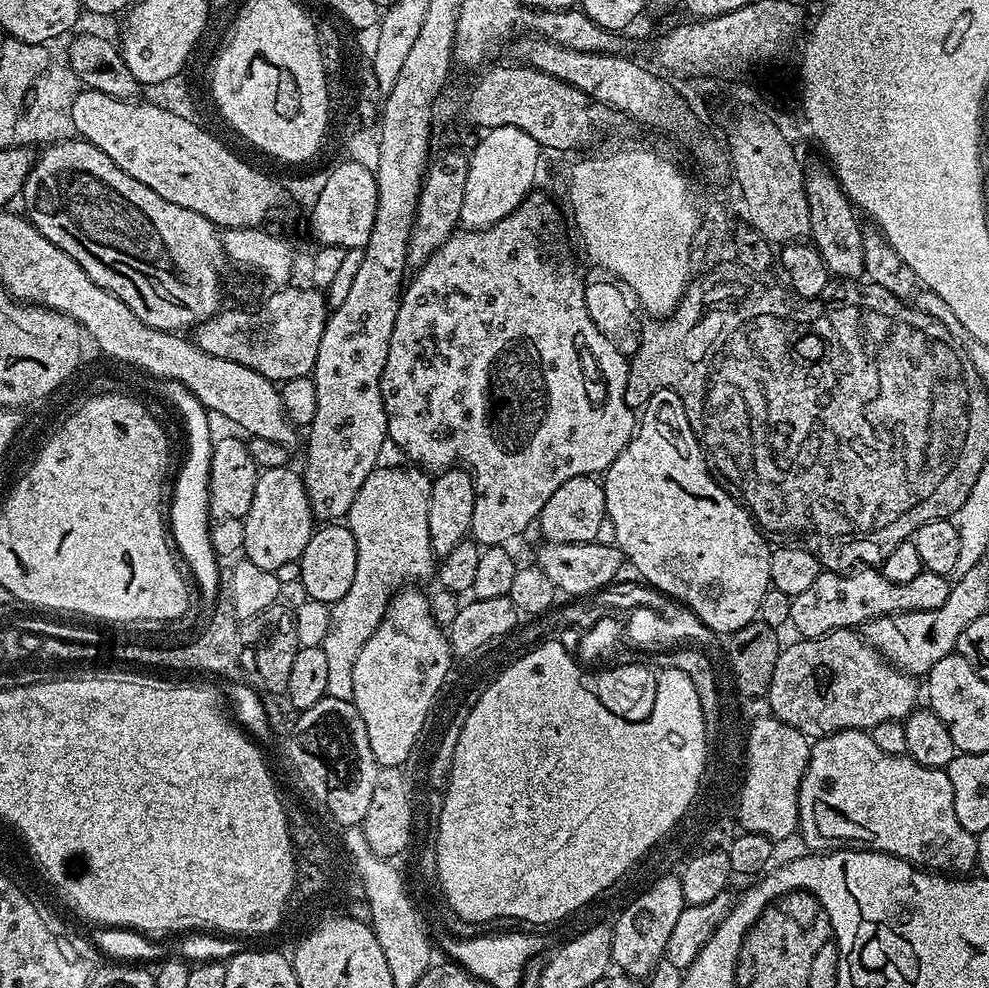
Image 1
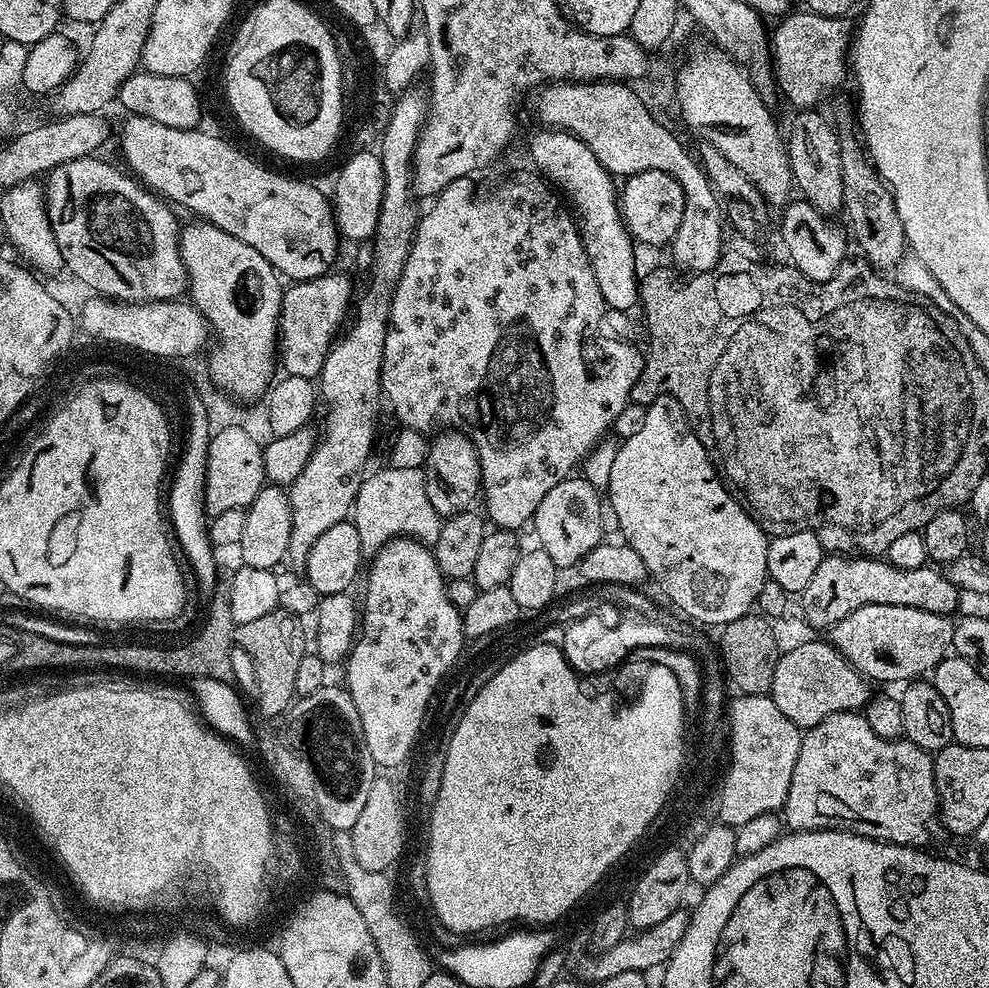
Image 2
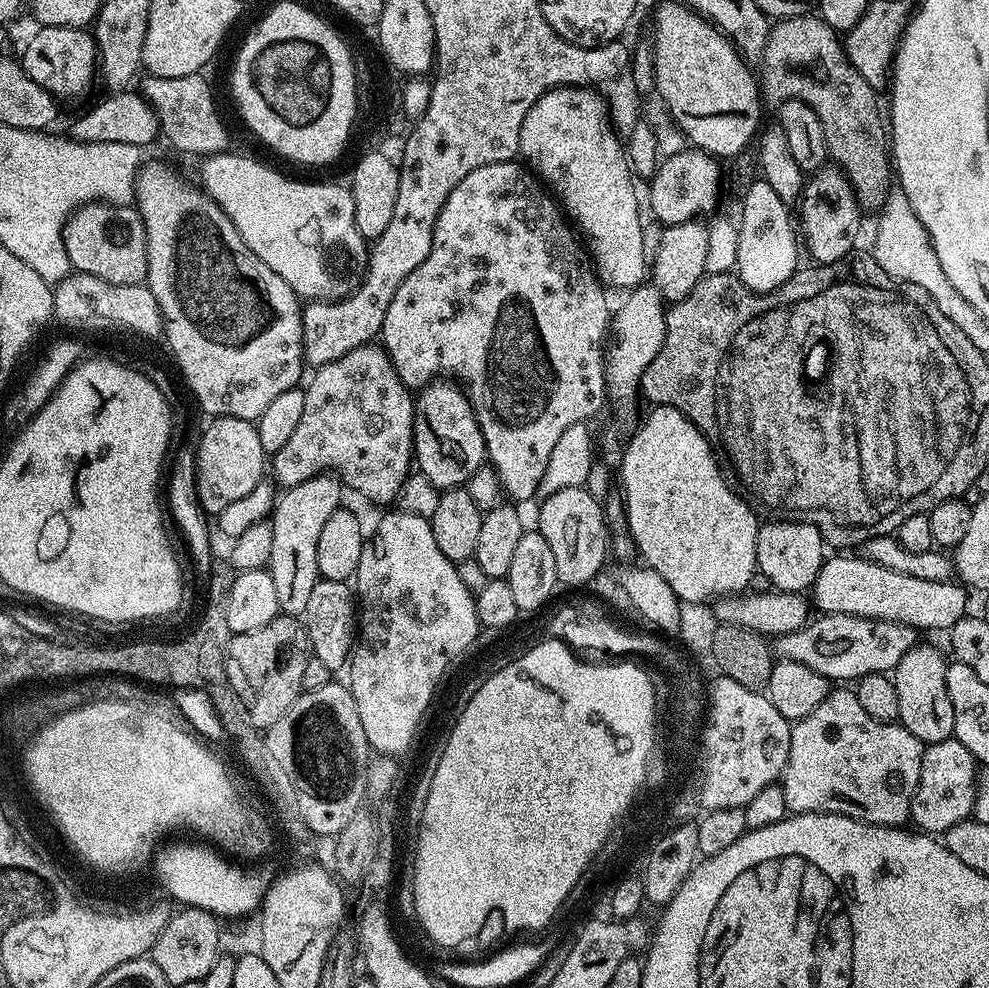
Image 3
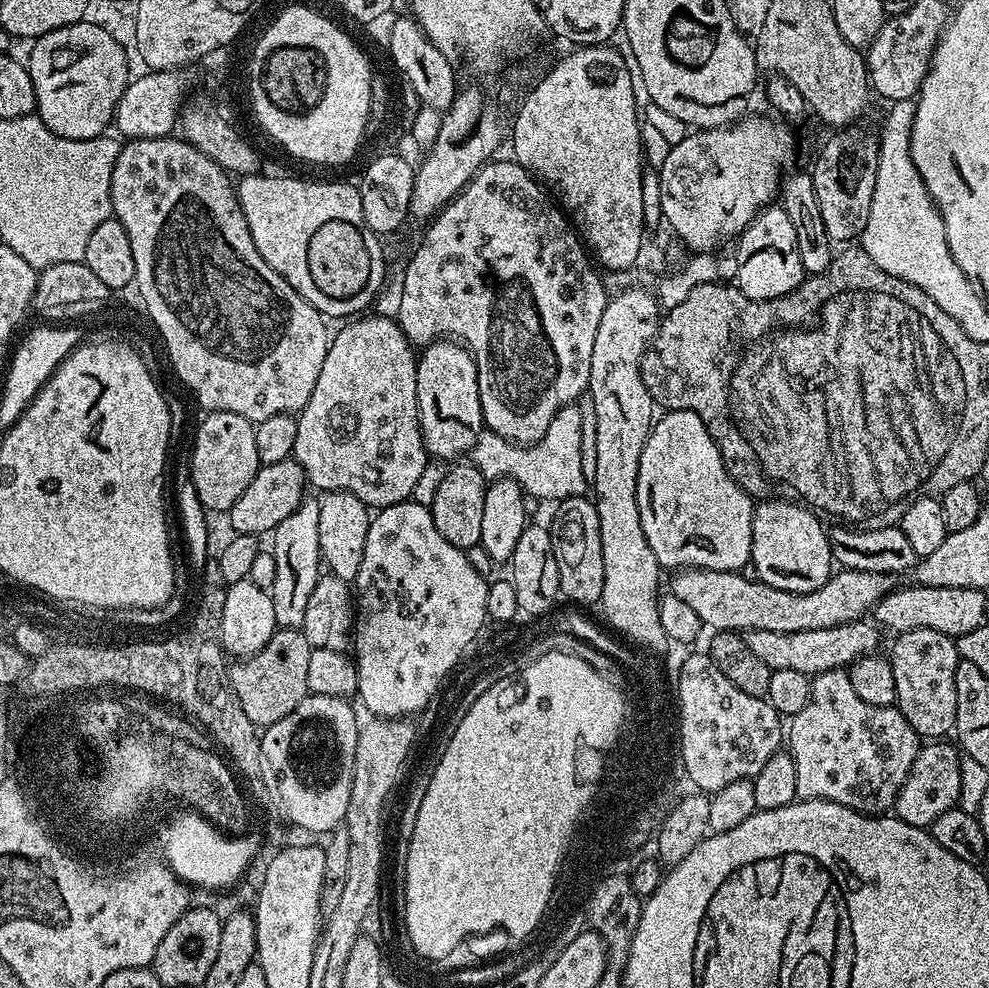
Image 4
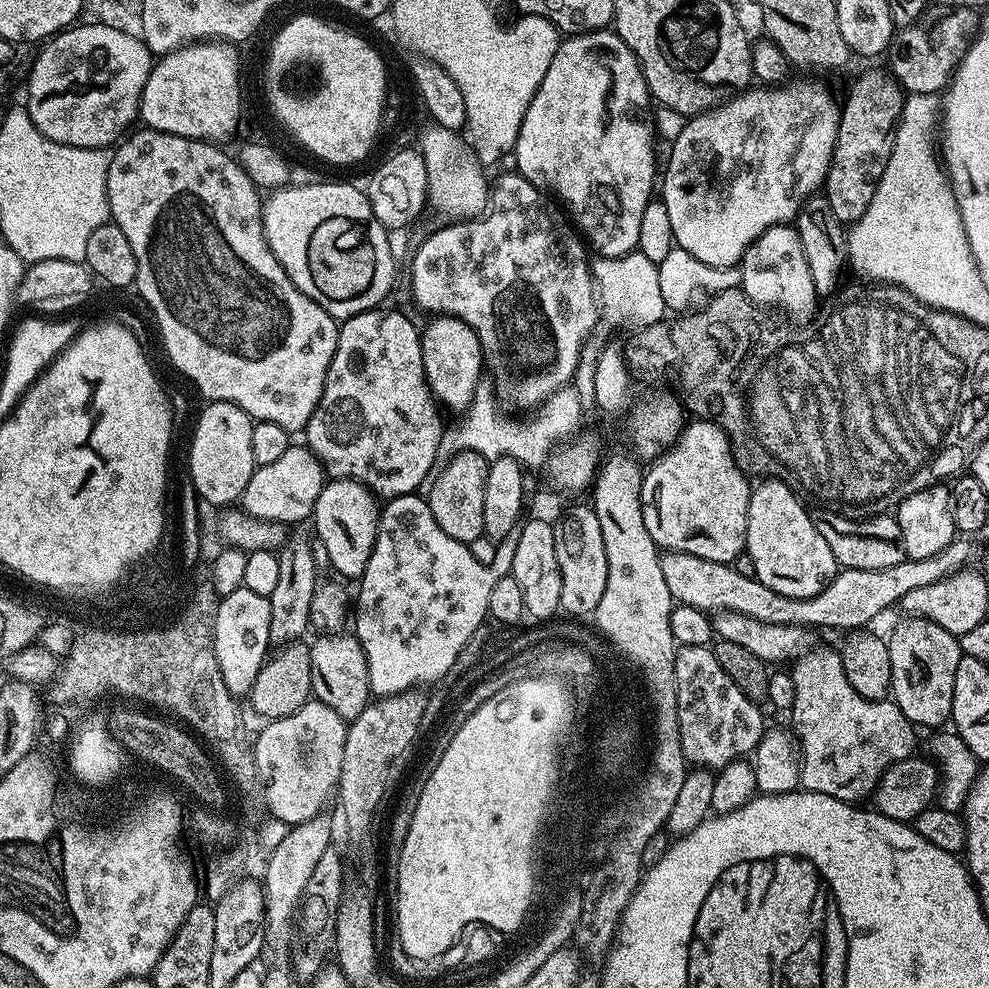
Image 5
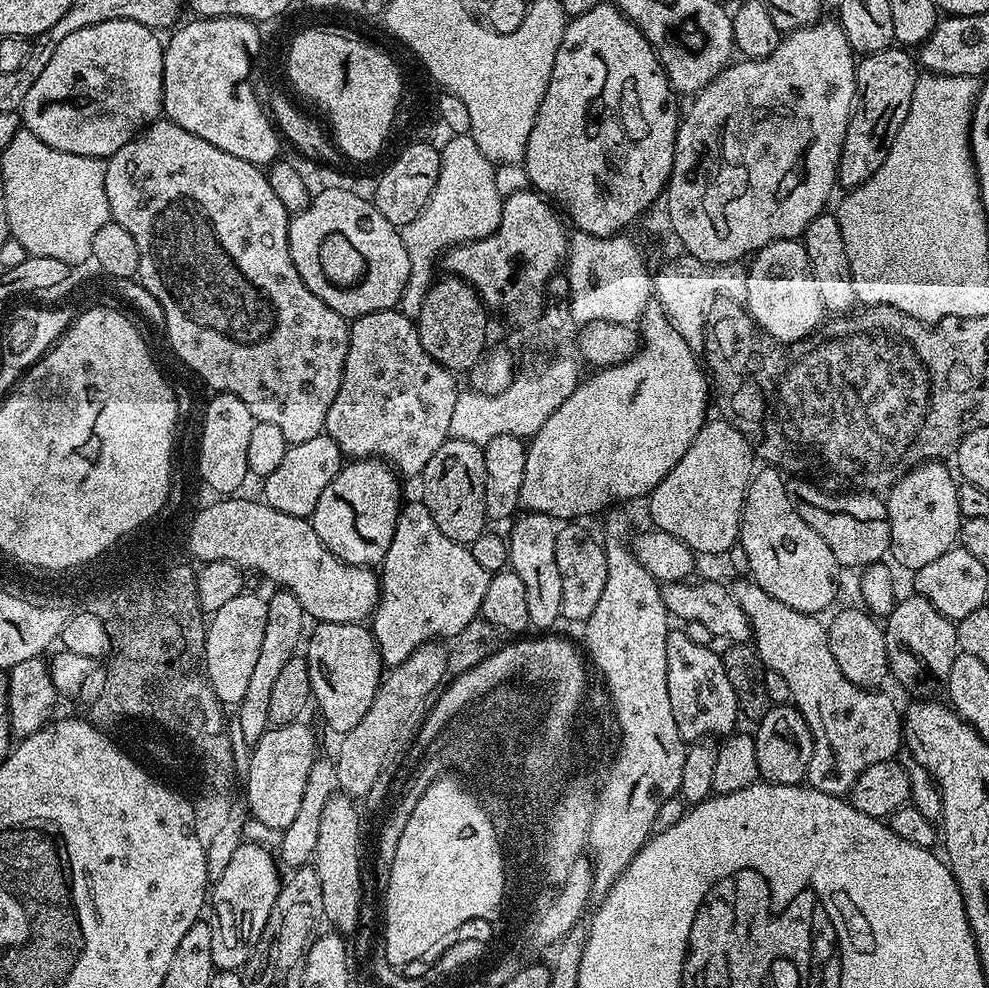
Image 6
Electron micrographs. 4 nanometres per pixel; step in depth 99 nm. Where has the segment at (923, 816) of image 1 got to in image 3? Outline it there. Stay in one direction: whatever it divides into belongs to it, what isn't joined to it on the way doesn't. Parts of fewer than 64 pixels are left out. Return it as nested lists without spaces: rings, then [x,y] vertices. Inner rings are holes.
[[[840,686],[837,690],[829,691],[828,696],[817,708],[810,714],[806,714],[806,718],[795,721],[792,724],[792,733],[790,734],[790,754],[788,755],[788,766],[782,777],[782,787],[784,789],[784,797],[786,798],[786,806],[789,813],[799,814],[801,812],[829,812],[830,814],[842,814],[849,816],[855,820],[861,820],[864,824],[877,824],[878,826],[886,826],[887,828],[899,828],[909,823],[912,815],[912,799],[916,793],[918,786],[918,778],[922,774],[922,754],[925,750],[925,744],[918,738],[914,738],[914,734],[910,734],[910,730],[906,730],[903,724],[893,722],[891,724],[881,724],[879,720],[870,718],[870,714],[866,714],[866,710],[862,710],[862,705],[858,702],[855,691]]]

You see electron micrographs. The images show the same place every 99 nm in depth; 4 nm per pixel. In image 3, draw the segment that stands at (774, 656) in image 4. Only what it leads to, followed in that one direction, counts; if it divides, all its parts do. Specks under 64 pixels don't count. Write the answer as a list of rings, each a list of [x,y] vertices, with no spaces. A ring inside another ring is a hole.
[[[850,614],[817,615],[809,619],[804,627],[797,632],[787,632],[784,636],[777,636],[774,640],[774,652],[780,660],[793,660],[802,666],[810,666],[818,674],[822,674],[830,682],[855,682],[864,676],[878,674],[879,672],[891,673],[902,658],[918,643],[917,629],[905,624],[895,624],[889,620],[871,620],[865,616],[851,616]]]

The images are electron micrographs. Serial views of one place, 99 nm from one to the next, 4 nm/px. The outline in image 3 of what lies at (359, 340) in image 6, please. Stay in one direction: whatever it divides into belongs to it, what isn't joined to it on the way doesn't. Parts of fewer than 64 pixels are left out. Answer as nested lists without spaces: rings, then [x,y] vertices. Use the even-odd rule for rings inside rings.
[[[373,342],[371,344],[363,344],[354,350],[350,350],[350,354],[342,354],[342,358],[338,358],[329,364],[323,364],[321,368],[315,369],[311,374],[313,375],[312,381],[309,382],[308,388],[305,387],[303,389],[303,394],[306,398],[306,406],[302,410],[302,419],[298,421],[298,427],[294,430],[294,435],[286,442],[286,446],[282,446],[282,450],[278,450],[271,457],[271,479],[275,481],[281,489],[285,489],[298,486],[302,482],[306,482],[311,476],[332,473],[339,477],[347,487],[349,484],[354,491],[361,492],[366,499],[373,500],[376,504],[388,504],[391,500],[393,503],[393,501],[399,497],[400,491],[404,488],[404,483],[408,481],[409,475],[414,468],[412,427],[416,421],[416,406],[413,393],[404,385],[402,378],[398,378],[398,370],[394,370],[388,353],[384,351],[379,343]]]

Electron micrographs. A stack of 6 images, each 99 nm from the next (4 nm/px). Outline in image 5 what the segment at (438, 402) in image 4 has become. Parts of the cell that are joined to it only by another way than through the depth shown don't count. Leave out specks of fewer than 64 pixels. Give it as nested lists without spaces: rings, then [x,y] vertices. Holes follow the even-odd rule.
[[[436,314],[429,320],[432,321],[423,325],[420,337],[422,366],[426,370],[428,384],[432,388],[433,396],[445,409],[464,410],[471,402],[484,368],[484,355],[478,342],[478,334],[474,334],[472,327],[457,316]]]

